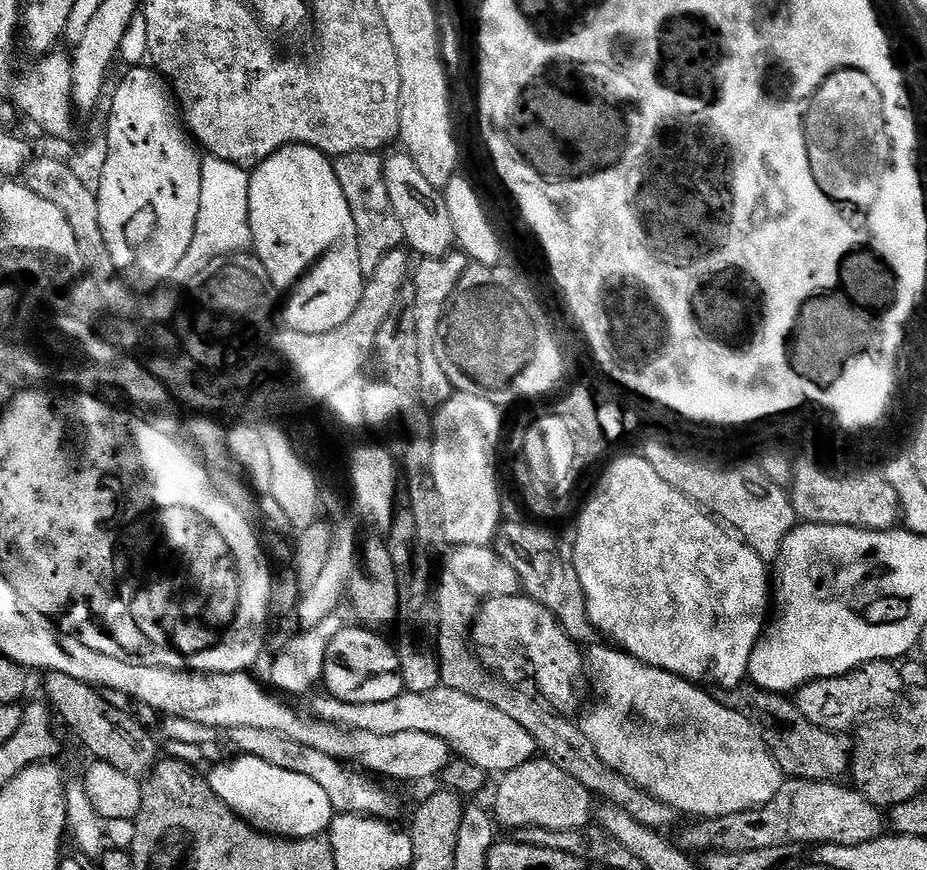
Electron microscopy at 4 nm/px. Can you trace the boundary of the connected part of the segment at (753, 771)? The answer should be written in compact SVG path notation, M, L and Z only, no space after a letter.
M597 642L591 645L586 652L586 672L590 680L592 676L592 692L596 695L596 705L585 714L584 720L582 719L582 727L586 738L590 738L590 746L594 746L598 758L602 758L602 762L606 762L606 766L610 766L610 770L618 770L618 774L622 774L630 782L634 782L639 788L661 800L663 804L670 805L677 814L684 815L685 812L686 815L692 816L688 818L729 816L730 814L745 812L751 808L761 808L766 802L770 802L770 798L774 798L774 794L778 794L782 783L780 767L776 765L774 758L768 752L768 748L761 742L759 734L756 733L756 729L752 727L752 723L748 719L742 714L730 710L717 697L715 700L710 693L703 692L700 689L703 687L699 683L683 680L681 676L675 676L666 670L651 668L648 664L636 660L628 652L622 652L615 646L603 648L602 644Z

